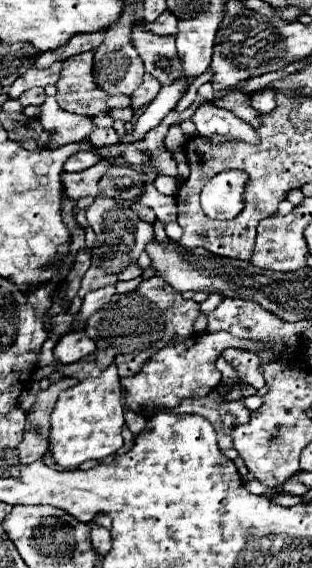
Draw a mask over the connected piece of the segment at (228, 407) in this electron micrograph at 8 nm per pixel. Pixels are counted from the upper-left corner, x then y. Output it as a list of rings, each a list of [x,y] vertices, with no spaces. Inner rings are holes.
[[[214,389],[214,393],[210,393],[204,399],[196,399],[196,401],[186,399],[172,413],[196,413],[196,415],[208,419],[216,432],[220,451],[228,459],[236,459],[238,453],[236,453],[234,445],[232,445],[230,433],[232,433],[232,427],[234,425],[248,421],[250,411],[240,401],[236,401],[236,403],[222,403],[220,397],[224,393],[226,393],[226,389]]]

